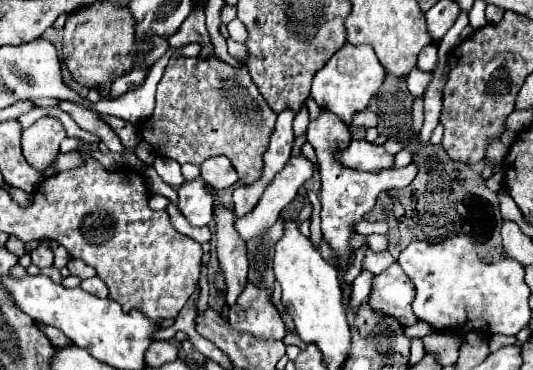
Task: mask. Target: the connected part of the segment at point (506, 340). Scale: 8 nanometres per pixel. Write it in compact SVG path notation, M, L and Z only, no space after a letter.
M492 334L490 336L490 352L498 350L506 344L516 344L516 338L510 338L510 336L504 336L504 334Z

